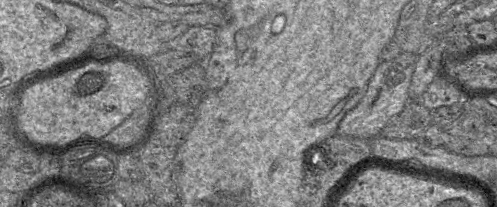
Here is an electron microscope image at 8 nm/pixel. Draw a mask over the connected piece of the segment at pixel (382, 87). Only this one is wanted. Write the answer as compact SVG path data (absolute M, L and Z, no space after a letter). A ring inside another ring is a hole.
M401 52L395 59L381 61L370 79L365 95L360 102L345 114L338 125L337 135L372 140L381 135L387 123L400 114L409 101L409 87L417 57Z

